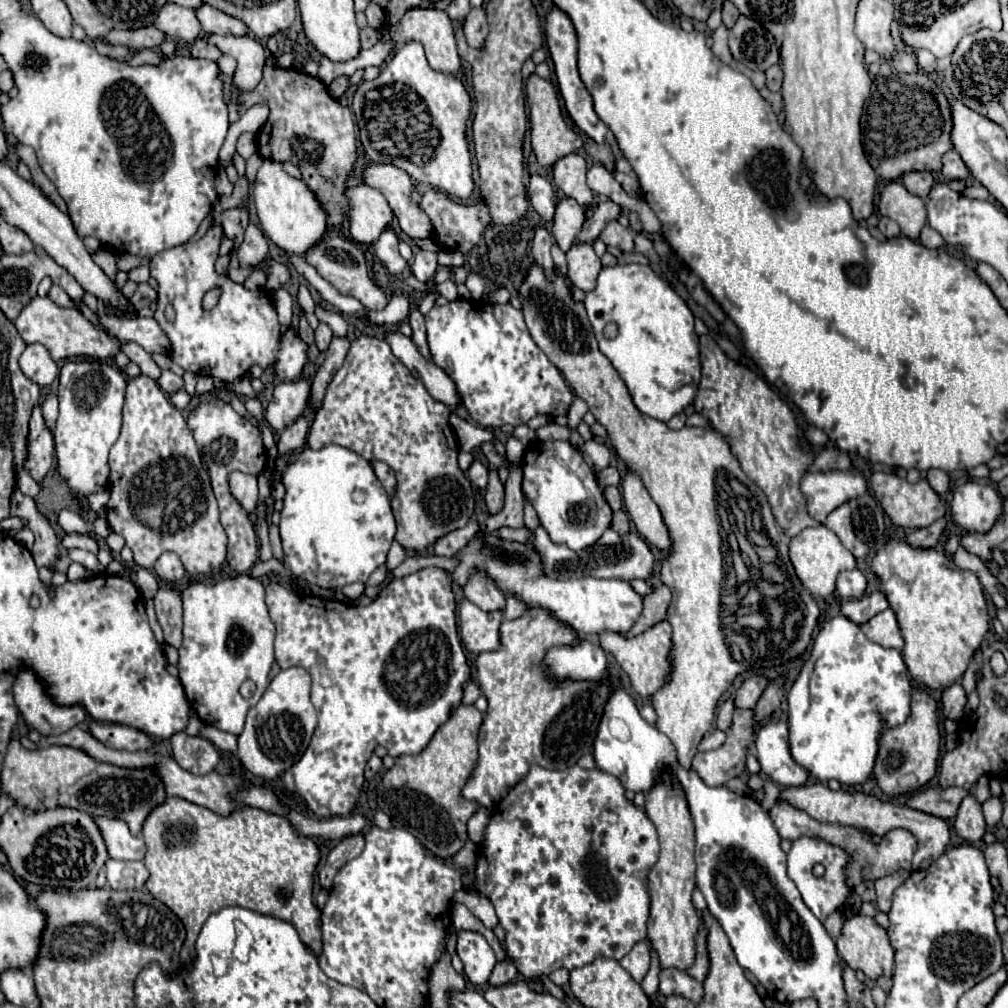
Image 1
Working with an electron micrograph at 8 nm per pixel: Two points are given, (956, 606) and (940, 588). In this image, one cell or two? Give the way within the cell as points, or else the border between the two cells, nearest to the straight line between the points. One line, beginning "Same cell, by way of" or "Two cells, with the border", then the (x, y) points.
Same cell, by way of (949, 582)

